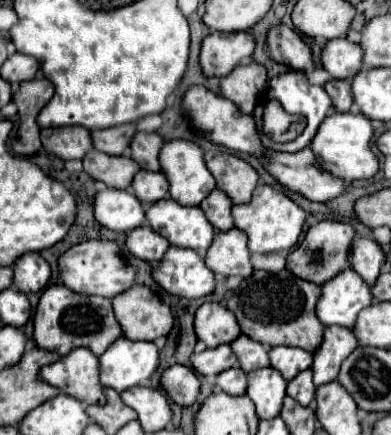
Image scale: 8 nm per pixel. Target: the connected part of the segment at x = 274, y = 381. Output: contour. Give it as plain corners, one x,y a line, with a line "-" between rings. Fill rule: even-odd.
260,368
248,374
246,396
254,402
258,418
276,418
282,408
282,400
286,396
286,380
274,368

